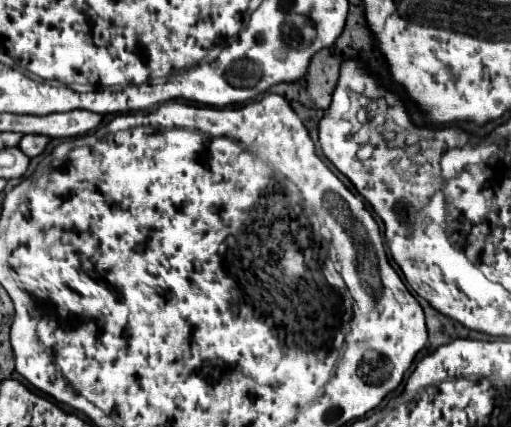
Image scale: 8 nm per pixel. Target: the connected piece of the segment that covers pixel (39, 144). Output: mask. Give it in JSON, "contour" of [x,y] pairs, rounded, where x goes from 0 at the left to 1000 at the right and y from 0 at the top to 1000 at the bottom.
{"contour":[[[47,316],[35,344],[39,344],[55,368],[70,368],[70,363],[78,363],[78,358],[90,349],[94,335],[98,335],[98,321],[90,321],[90,316]]]}

